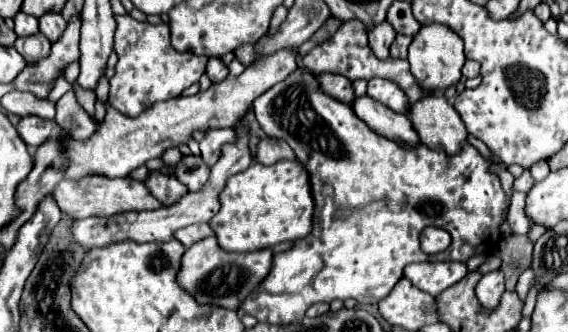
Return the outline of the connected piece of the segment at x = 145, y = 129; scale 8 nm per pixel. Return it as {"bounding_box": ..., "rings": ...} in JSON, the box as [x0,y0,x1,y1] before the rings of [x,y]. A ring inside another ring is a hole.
{"bounding_box":[65,48,297,178],"rings":[[[283,48],[283,52],[273,52],[257,60],[255,64],[247,66],[239,76],[227,76],[227,80],[219,84],[211,84],[205,92],[195,96],[177,96],[173,100],[155,102],[147,108],[141,116],[129,118],[123,116],[113,106],[107,108],[105,120],[99,124],[97,132],[85,140],[67,140],[67,156],[71,160],[65,176],[67,178],[81,178],[85,174],[103,174],[109,178],[129,176],[135,168],[145,166],[153,158],[161,158],[167,148],[187,144],[197,130],[211,130],[211,128],[233,128],[245,118],[251,110],[255,98],[267,92],[273,84],[285,80],[297,66],[297,50]]]}

